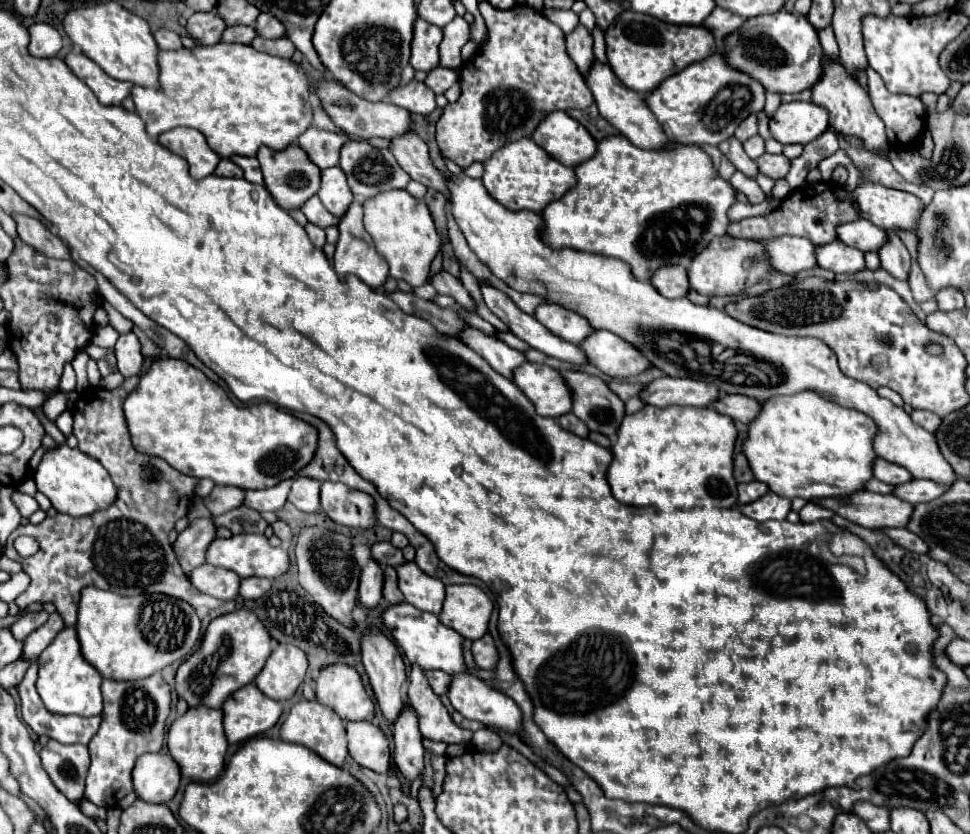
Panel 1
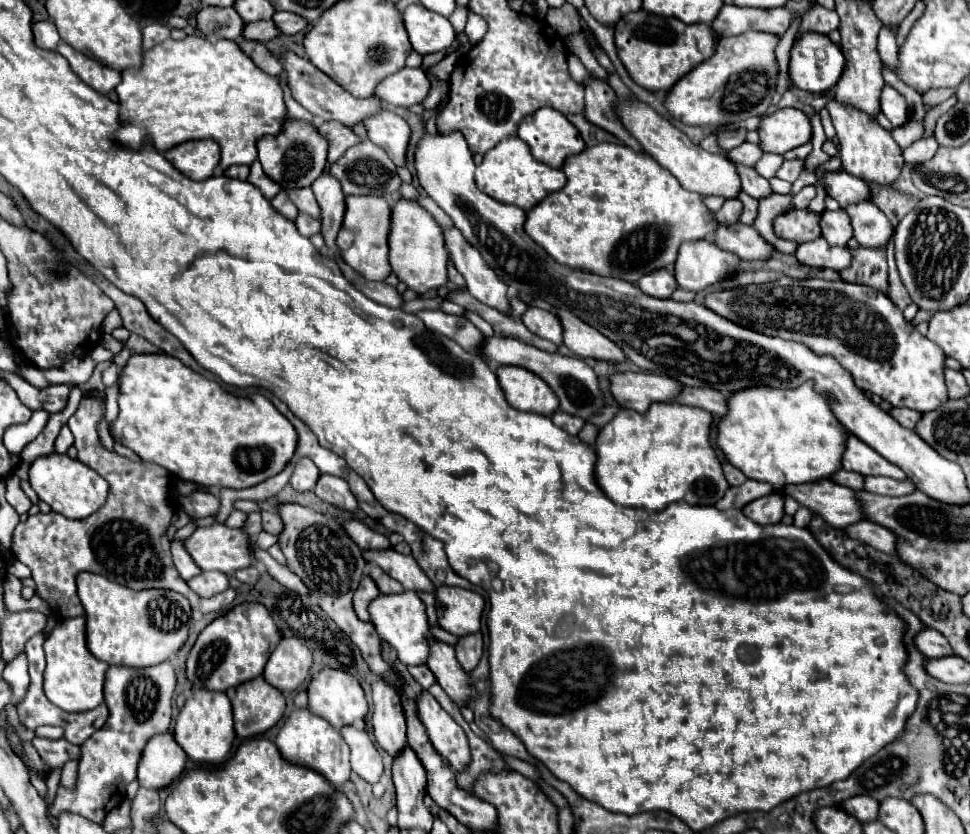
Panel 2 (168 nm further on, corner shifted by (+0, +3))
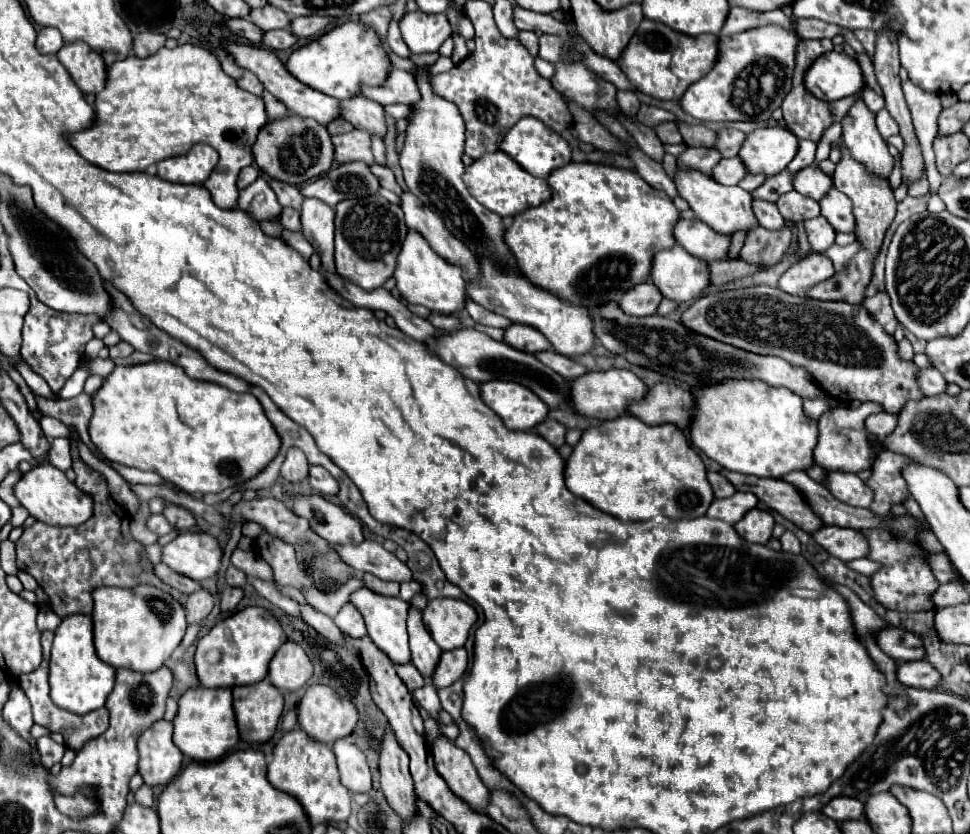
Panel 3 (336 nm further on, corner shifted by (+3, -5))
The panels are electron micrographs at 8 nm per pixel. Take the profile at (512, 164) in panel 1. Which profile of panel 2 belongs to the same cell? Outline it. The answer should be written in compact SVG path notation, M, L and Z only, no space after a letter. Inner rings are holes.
M516 136L500 140L490 152L484 154L482 164L476 166L476 186L482 192L486 192L490 198L498 202L514 204L522 210L534 208L538 202L542 202L542 198L560 190L564 184L566 184L564 172L538 162L530 154L530 148Z

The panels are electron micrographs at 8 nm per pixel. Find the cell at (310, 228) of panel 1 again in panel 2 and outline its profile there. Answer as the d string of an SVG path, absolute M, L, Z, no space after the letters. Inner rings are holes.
M298 214L298 218L294 220L294 224L296 224L298 232L302 236L306 236L306 238L310 238L310 236L314 236L314 234L320 232L320 222L316 218L312 218L312 216L306 216L306 214Z

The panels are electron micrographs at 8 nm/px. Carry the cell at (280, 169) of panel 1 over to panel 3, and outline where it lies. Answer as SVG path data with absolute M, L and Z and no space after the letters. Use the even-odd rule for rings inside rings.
M287 116L283 120L267 122L261 128L257 142L253 144L253 156L255 156L255 164L259 166L259 170L265 172L269 178L291 184L291 186L301 186L325 174L331 168L333 144L331 144L331 136L325 126L317 124L311 118Z

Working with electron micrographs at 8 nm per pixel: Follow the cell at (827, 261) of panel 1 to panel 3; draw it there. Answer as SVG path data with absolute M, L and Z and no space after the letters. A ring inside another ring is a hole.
M811 252L797 264L793 264L779 280L779 288L783 292L795 294L795 296L805 296L805 290L811 288L813 284L819 284L827 278L835 276L835 268L831 266L831 260L823 254Z

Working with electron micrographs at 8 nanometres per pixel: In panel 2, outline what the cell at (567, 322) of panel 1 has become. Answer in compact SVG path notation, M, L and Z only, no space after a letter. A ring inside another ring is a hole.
M530 306L524 316L522 316L522 324L526 324L526 328L534 334L538 334L540 338L552 340L554 344L562 344L562 326L558 322L558 318L552 312L546 312L542 308L534 308Z

